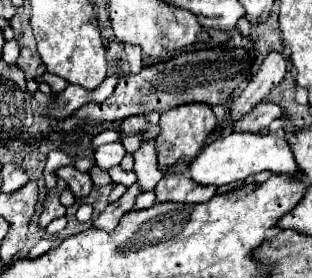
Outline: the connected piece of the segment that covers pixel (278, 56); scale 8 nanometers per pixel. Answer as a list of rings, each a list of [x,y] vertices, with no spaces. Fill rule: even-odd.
[[[278,50],[268,52],[258,74],[242,90],[242,94],[238,98],[234,98],[234,102],[230,106],[230,114],[228,114],[228,124],[232,126],[234,122],[242,120],[248,112],[252,112],[252,108],[258,102],[262,102],[270,94],[270,90],[284,80],[286,68],[288,68],[288,60],[286,60],[284,52],[278,52]]]

